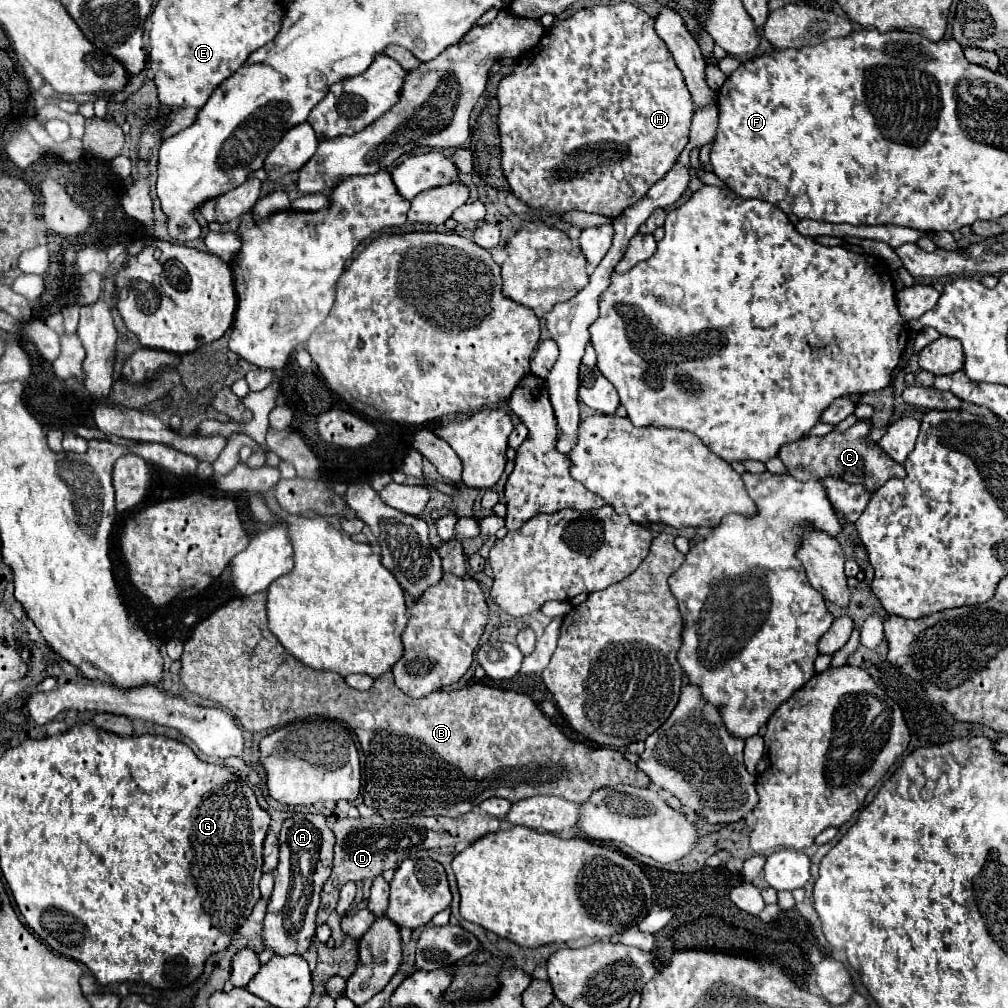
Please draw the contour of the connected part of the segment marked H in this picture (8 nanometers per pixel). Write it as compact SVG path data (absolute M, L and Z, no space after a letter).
M617 3L617 5L599 5L599 7L585 7L575 11L569 19L559 21L547 37L541 39L537 47L533 47L525 57L515 63L513 73L505 75L497 87L499 99L499 139L501 139L501 167L503 175L509 183L511 193L525 203L531 211L539 211L539 215L563 215L569 211L587 211L599 213L607 217L617 217L621 211L629 209L637 199L645 197L645 191L675 165L679 153L689 143L689 125L693 117L693 103L689 103L689 91L685 91L685 79L681 79L681 71L677 71L677 63L669 55L665 41L655 33L653 27L655 19L641 11L631 3Z

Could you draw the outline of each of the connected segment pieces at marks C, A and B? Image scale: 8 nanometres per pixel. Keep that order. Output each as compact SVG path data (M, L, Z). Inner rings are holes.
M857 421L853 427L849 427L843 433L833 431L825 437L803 437L799 441L783 445L779 451L779 457L787 465L789 473L799 481L831 475L831 477L839 477L847 483L861 483L867 487L869 493L873 493L891 477L903 479L905 469L903 469L903 465L889 459L889 455L883 453L877 445L867 443L869 429L871 429L869 421ZM817 473L819 473L819 477L817 477Z
M295 813L283 821L279 843L281 857L275 871L275 889L263 921L263 939L265 945L277 955L301 955L307 951L315 933L315 915L321 901L321 889L333 869L335 835L327 827L325 815Z
M255 593L255 595L249 595L249 597L237 597L237 599L231 599L229 603L225 603L221 606L221 609L217 609L205 618L205 621L197 623L192 630L190 636L183 643L183 657L181 657L181 681L183 685L203 697L203 699L209 699L209 701L215 701L217 705L221 707L227 707L241 723L241 727L245 727L245 731L249 733L257 733L257 731L267 731L267 729L279 729L279 727L285 727L289 723L295 723L295 721L305 721L309 717L329 717L329 719L337 719L337 721L343 721L343 723L349 723L349 727L355 731L355 735L359 737L359 743L361 743L361 749L365 753L365 793L363 793L363 801L367 807L375 809L375 813L379 813L383 819L405 819L405 817L411 817L411 815L443 815L443 817L459 817L467 811L471 811L473 807L477 807L481 801L489 799L489 797L533 797L533 795L557 795L557 797L565 797L567 801L571 803L583 803L591 791L599 789L599 787L605 787L605 785L633 785L633 787L645 787L649 783L649 777L637 769L637 765L629 763L627 759L621 761L621 751L617 749L605 749L605 747L587 747L583 743L573 743L566 735L559 731L558 727L555 727L541 711L539 707L533 703L533 699L529 695L523 695L523 693L515 693L515 691L507 691L507 689L497 689L497 687L489 687L489 685L483 685L483 683L475 683L471 687L463 687L459 691L435 691L427 697L421 697L421 699L411 699L407 697L403 691L399 691L399 687L395 685L393 681L393 673L387 671L385 675L377 677L373 687L369 691L357 691L353 687L349 687L345 683L345 679L337 673L331 673L331 671L319 671L313 673L309 671L307 667L303 667L297 659L293 659L285 649L283 645L271 635L269 627L267 627L267 611L265 611L265 601L267 601L267 593ZM299 675L301 683L289 683L291 679L295 681Z

